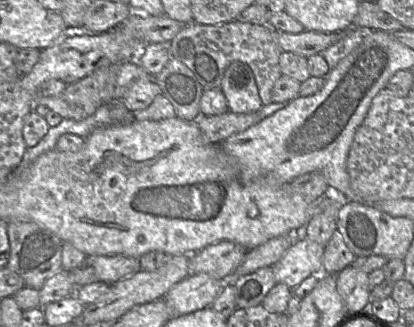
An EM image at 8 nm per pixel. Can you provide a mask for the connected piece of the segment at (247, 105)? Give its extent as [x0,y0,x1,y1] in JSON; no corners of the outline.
[221,61,263,113]

